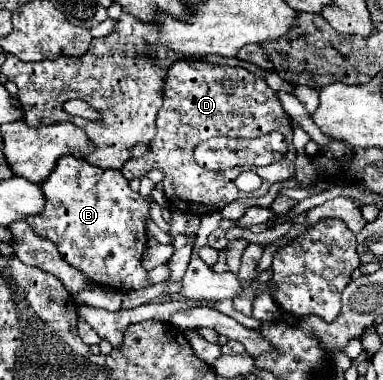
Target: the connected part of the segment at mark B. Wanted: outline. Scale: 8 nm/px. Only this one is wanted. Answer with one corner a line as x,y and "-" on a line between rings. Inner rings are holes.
62,156
56,168
52,170
50,178
42,184
42,190
46,196
44,212
26,218
34,234
56,244
60,256
70,266
84,272
94,284
102,288
126,292
148,286
148,278
146,278
148,272
142,266
142,252
148,240
144,238
144,222
150,218
150,196
142,198
140,192
134,192
120,170
102,170
98,166
92,166
84,158
76,158
76,156

